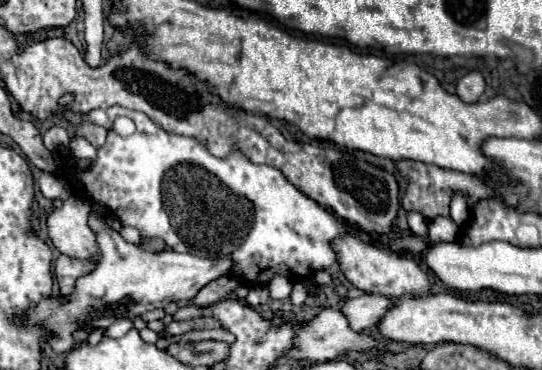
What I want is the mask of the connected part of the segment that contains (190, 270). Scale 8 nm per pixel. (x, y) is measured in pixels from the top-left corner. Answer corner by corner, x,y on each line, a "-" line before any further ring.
89,214
89,228
97,236
101,252
97,268
77,280
75,296
71,296
67,304
63,298
59,298
59,308
35,308
29,312
31,324
41,324
47,334
53,334
53,338
47,340
57,352
71,350
75,346
73,334
83,326
107,328
117,318
141,316
143,312
165,308
169,302
183,304
191,300
205,284
227,276
233,270
233,260
209,260
193,254
177,254
173,250
159,254
145,252
141,246
125,242
121,234
109,228
97,214

